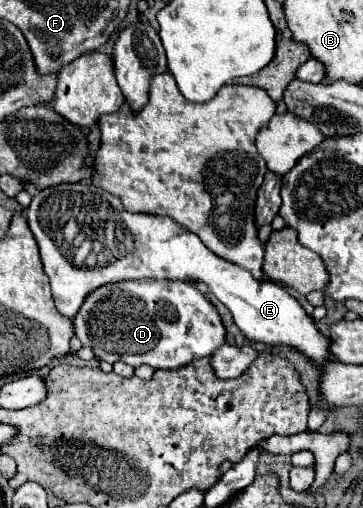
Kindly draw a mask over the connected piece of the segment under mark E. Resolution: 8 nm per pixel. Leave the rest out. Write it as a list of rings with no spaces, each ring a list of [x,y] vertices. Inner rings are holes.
[[[71,183],[41,189],[33,195],[27,221],[39,243],[43,269],[51,279],[57,311],[73,319],[93,287],[121,279],[179,279],[203,281],[211,293],[233,313],[247,339],[269,345],[291,345],[311,357],[319,371],[331,357],[329,339],[319,333],[315,321],[287,293],[269,281],[257,281],[249,271],[213,255],[189,229],[169,217],[129,213],[123,203],[91,183]]]

